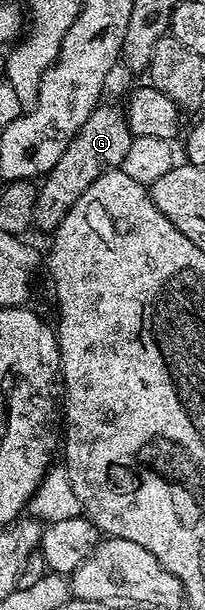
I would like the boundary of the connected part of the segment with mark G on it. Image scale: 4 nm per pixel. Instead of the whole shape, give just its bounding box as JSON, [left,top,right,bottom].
[33,104,135,232]

